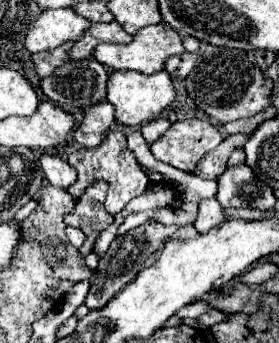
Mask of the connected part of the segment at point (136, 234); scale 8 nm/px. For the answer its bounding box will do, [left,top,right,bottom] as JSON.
[86,222,178,310]

